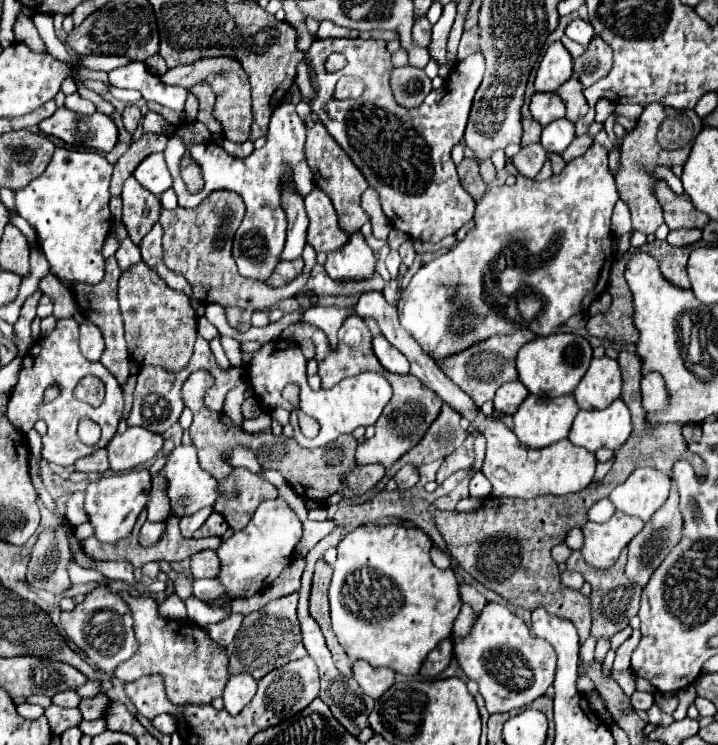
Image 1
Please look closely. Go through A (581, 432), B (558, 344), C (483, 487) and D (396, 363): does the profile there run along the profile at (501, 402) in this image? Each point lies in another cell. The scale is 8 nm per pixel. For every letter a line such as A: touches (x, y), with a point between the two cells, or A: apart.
A: apart
B: touches (524, 386)
C: apart
D: apart

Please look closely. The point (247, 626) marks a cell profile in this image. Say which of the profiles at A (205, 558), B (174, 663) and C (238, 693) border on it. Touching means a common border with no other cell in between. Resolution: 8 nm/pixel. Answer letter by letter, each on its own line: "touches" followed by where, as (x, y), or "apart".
A: apart
B: touches (227, 664)
C: touches (245, 672)

